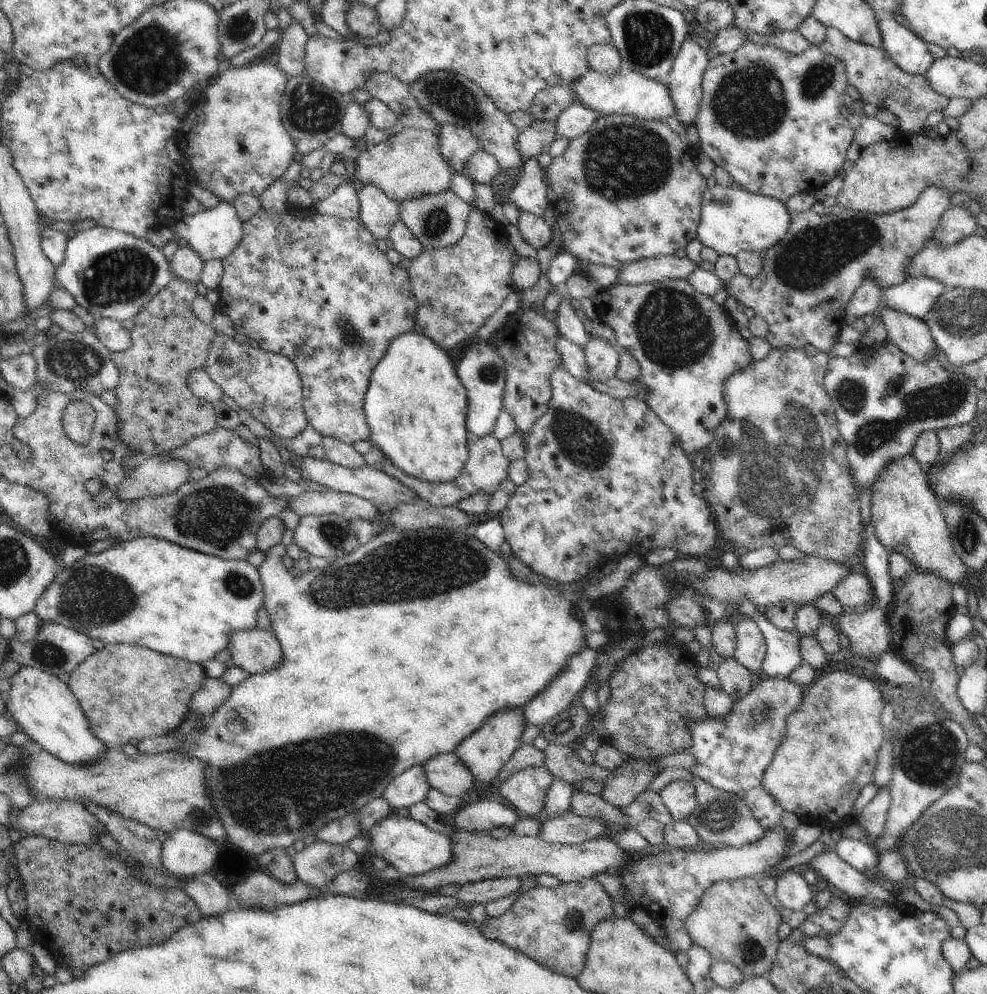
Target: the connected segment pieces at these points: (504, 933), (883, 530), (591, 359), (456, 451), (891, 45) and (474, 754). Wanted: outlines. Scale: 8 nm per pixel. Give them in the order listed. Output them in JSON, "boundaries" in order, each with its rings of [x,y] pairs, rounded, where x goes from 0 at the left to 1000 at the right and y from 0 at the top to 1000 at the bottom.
{"boundaries":[[[[598,882],[569,888],[563,893],[542,890],[527,898],[509,921],[493,922],[483,933],[490,944],[513,949],[557,976],[563,976],[565,980],[586,984],[594,968],[599,938],[608,927],[622,923],[620,913],[620,903],[612,891]]],[[[925,457],[905,465],[889,481],[882,493],[882,524],[886,525],[883,529],[886,529],[888,541],[901,557],[904,555],[915,557],[922,563],[925,572],[932,571],[937,576],[947,577],[954,585],[961,586],[964,591],[966,588],[973,588],[975,592],[979,592],[979,588],[983,588],[979,580],[982,573],[965,549],[954,508],[942,493],[937,471],[932,469]]],[[[600,339],[592,351],[596,379],[600,383],[613,385],[625,378],[628,362],[626,348]]],[[[419,334],[406,336],[395,345],[391,356],[377,373],[368,398],[375,445],[383,449],[409,477],[440,488],[458,485],[466,479],[474,463],[474,444],[478,441],[472,429],[473,392],[454,358],[455,355],[434,339]]],[[[907,19],[892,20],[890,26],[893,46],[902,58],[916,72],[936,75],[946,60],[938,47],[938,41]]],[[[519,711],[507,714],[501,720],[493,722],[493,725],[490,725],[480,738],[471,742],[468,748],[462,752],[461,758],[470,766],[484,786],[501,788],[505,776],[528,751],[527,741],[533,729],[531,712]]]]}

